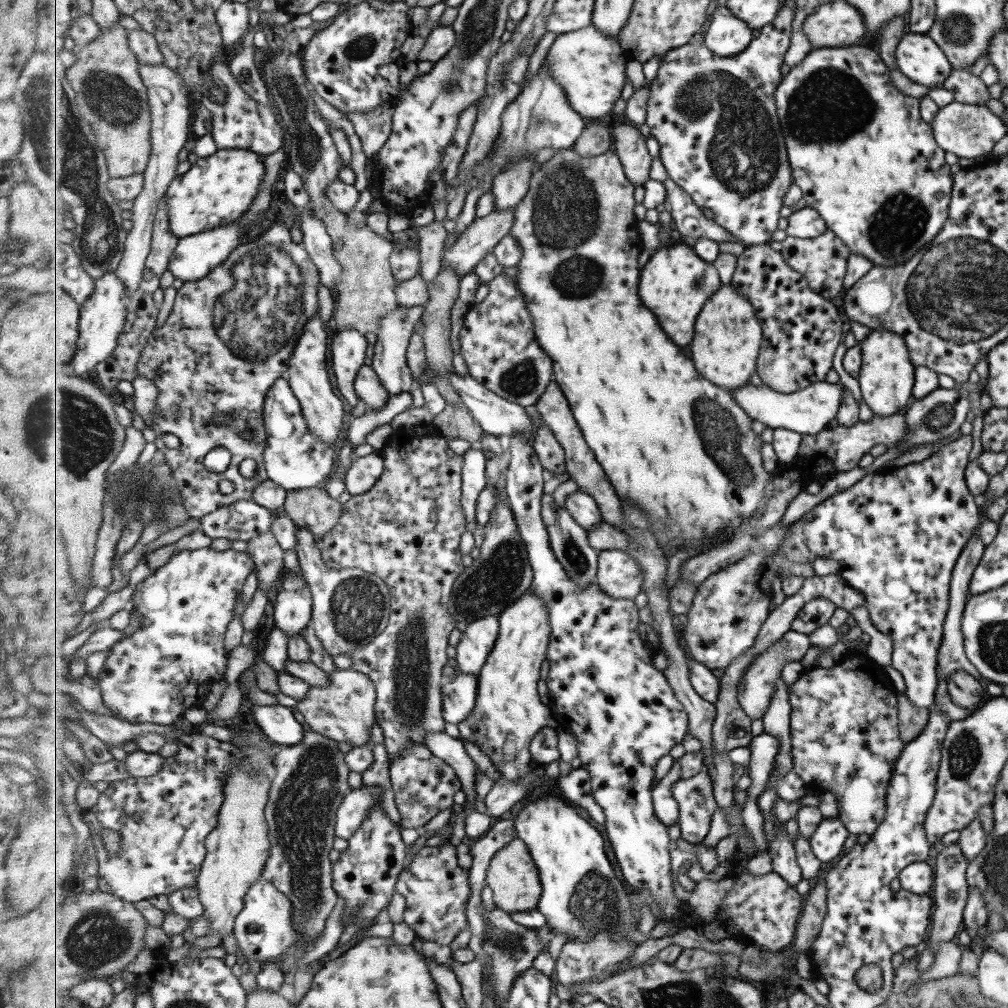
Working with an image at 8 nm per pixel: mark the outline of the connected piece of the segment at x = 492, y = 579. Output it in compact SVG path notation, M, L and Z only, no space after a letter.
M485 433L485 436L487 438L483 440L483 449L488 458L488 486L496 488L498 503L490 521L482 527L484 540L480 546L481 553L473 561L472 566L466 568L460 578L456 580L449 603L452 615L459 622L463 620L467 624L489 615L500 615L508 606L515 604L530 590L534 575L525 542L519 534L518 520L506 499L507 476L503 476L503 472L501 472L501 459L503 459L504 450L501 448L500 436L489 433Z

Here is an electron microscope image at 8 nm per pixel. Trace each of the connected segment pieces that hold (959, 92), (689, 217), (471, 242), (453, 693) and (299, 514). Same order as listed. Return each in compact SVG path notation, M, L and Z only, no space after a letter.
M970 68L952 71L942 82L941 87L953 93L955 102L984 105L989 99L987 86L979 80L978 76L971 75L969 70Z
M673 179L664 180L664 185L669 190L664 208L673 218L673 227L681 235L696 239L709 238L717 242L741 243L726 228L723 228L714 218L709 219L699 205L695 204L689 193L679 186Z
M516 208L492 211L475 219L444 251L443 267L453 267L460 277L469 274L496 246L512 232Z
M459 673L443 687L444 719L456 724L467 721L478 699L479 675Z
M321 487L290 490L283 509L296 522L313 532L319 544L329 534L343 514L344 504L331 498Z

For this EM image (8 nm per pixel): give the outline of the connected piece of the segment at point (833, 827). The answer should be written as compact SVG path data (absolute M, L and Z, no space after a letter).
M838 816L822 818L810 838L813 856L822 863L834 862L835 858L842 854L839 850L843 848L845 836L847 836L847 829Z

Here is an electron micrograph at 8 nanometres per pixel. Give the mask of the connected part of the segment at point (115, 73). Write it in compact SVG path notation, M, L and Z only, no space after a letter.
M117 22L112 29L102 30L99 38L91 44L73 48L68 75L76 94L79 112L89 124L92 124L98 143L104 148L108 160L109 178L125 178L144 173L152 153L152 112L148 88L141 77L141 64L137 54L130 47L126 29Z

